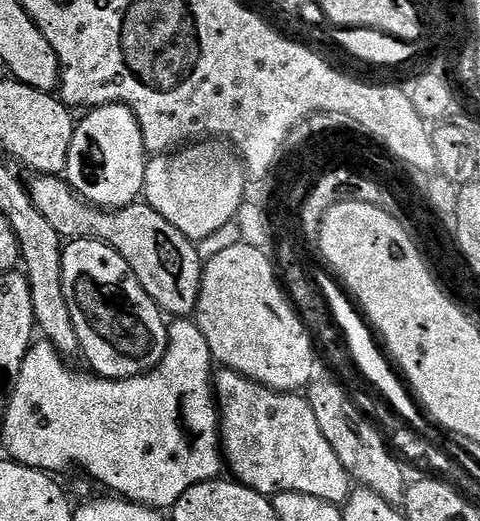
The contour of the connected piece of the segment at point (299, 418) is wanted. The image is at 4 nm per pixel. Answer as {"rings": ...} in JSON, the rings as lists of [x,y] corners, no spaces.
{"rings":[[[223,369],[220,372],[214,376],[213,386],[219,408],[219,437],[226,470],[231,470],[235,474],[232,476],[244,487],[252,487],[268,497],[292,491],[321,497],[321,501],[336,505],[345,504],[351,496],[353,480],[345,465],[341,465],[337,453],[333,453],[333,445],[325,441],[325,433],[321,433],[321,425],[317,425],[317,417],[313,417],[313,409],[306,398],[299,393],[275,391],[235,371]]]}

